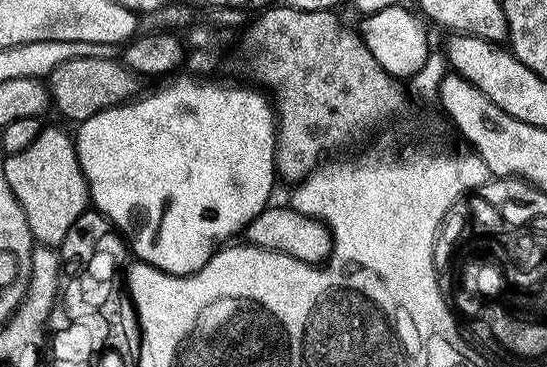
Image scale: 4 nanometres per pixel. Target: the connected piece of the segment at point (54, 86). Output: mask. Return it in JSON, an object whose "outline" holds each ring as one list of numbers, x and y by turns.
{"outline":[[110,56,74,57,57,66,45,81,54,111,78,123,97,115,101,109,111,109,132,100,140,92,140,78,122,60,111,60]]}

